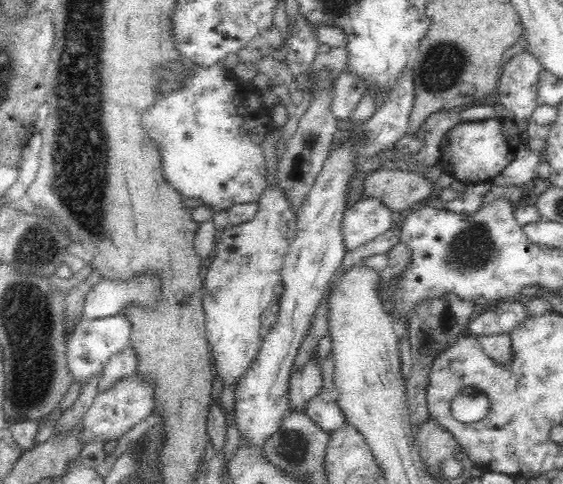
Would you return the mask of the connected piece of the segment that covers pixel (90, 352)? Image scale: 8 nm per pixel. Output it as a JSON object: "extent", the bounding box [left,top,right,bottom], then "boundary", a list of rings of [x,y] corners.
{"extent":[66,314,132,385],"boundary":[[[118,314],[102,319],[84,318],[67,341],[66,360],[71,373],[72,381],[79,381],[81,385],[102,370],[112,355],[118,353],[130,344],[132,337],[132,322],[126,314]]]}

